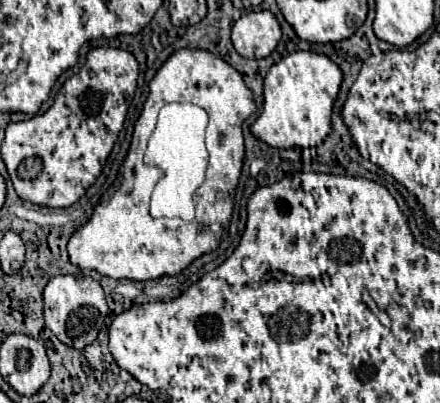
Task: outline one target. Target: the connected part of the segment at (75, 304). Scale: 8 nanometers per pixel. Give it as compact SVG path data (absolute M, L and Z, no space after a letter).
M55 275L49 279L43 291L43 315L47 327L57 335L59 341L75 349L83 349L95 341L107 317L107 301L101 285L87 275Z

